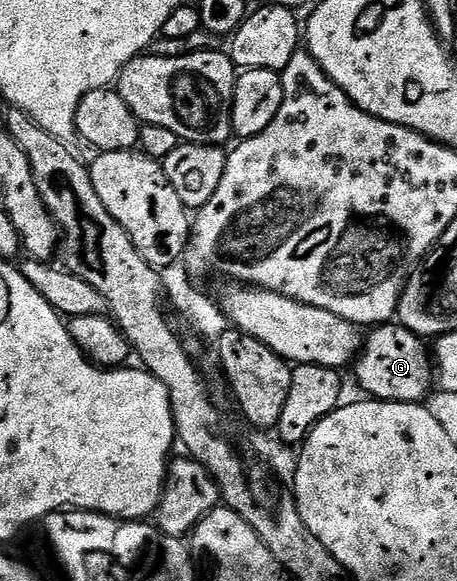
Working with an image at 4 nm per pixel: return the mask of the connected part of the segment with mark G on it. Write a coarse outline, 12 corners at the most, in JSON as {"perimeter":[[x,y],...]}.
{"perimeter":[[380,324],[353,363],[380,402],[422,403],[433,390],[428,343]]}

